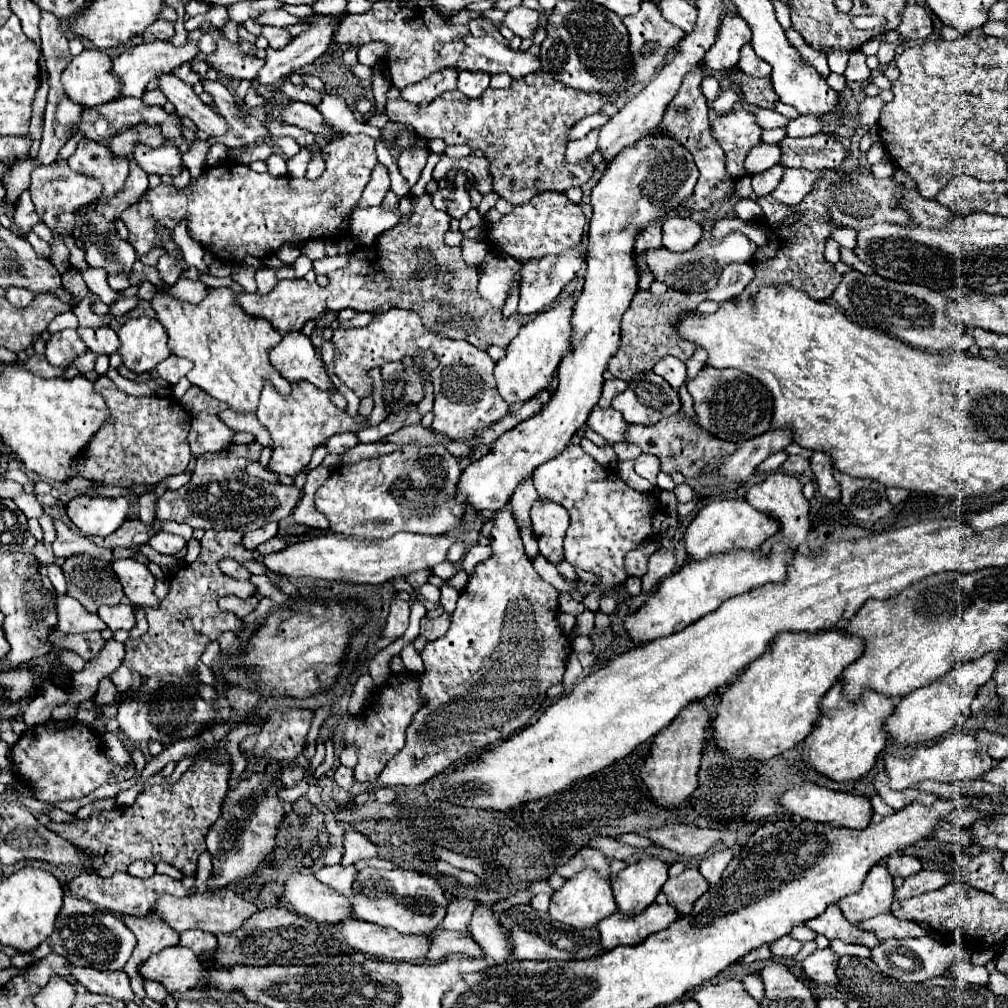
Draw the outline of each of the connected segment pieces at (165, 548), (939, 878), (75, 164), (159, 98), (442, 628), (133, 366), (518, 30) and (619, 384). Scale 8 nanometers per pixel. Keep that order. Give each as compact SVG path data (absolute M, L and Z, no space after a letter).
M156 534L150 540L150 546L160 554L178 554L182 548L186 548L186 540L176 534Z
M922 870L914 876L908 876L904 880L904 884L894 890L894 900L904 900L904 898L910 898L914 894L924 894L928 890L936 890L936 888L940 888L940 886L952 882L952 880L954 880L952 874Z
M82 140L76 152L68 158L68 164L72 170L88 174L102 184L98 202L108 202L108 198L114 198L122 190L128 176L128 160L112 158L106 146L92 140Z
M148 90L144 96L142 96L142 100L144 100L144 104L148 104L148 106L164 106L168 100L162 96L162 92L160 90Z
M442 614L438 618L422 618L420 622L420 636L426 640L436 640L440 638L450 626L450 614Z
M152 318L128 320L118 330L118 338L122 342L118 354L122 356L124 366L130 368L134 374L144 374L154 370L158 362L170 356L166 344L168 336L158 320Z
M518 6L506 12L502 24L506 24L518 38L532 38L534 32L538 30L538 22L540 22L540 12L526 6Z
M614 378L614 380L608 380L608 382L604 382L604 388L602 388L602 396L600 396L600 406L610 406L610 402L612 402L612 398L616 396L616 394L620 394L620 392L624 392L628 388L628 384L624 382L624 380L618 380L618 378Z

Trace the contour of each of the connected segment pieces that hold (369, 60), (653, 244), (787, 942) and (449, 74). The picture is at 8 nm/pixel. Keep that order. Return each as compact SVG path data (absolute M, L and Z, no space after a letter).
M372 42L366 46L360 46L358 50L358 62L364 66L374 68L386 54L386 44L384 42Z
M652 222L648 224L648 228L644 232L640 232L638 240L636 240L636 254L638 254L638 262L642 260L640 256L650 250L650 248L660 248L660 222Z
M784 936L784 938L780 938L780 940L770 942L770 950L772 950L772 954L778 956L778 958L790 958L790 956L794 956L800 948L802 948L802 942L794 940L792 936Z
M440 70L422 82L416 82L400 92L398 98L404 98L406 102L414 102L416 106L424 106L426 102L432 102L436 96L457 89L458 70Z

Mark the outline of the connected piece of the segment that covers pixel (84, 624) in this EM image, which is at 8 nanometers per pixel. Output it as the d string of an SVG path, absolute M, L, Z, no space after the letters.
M58 596L56 598L56 614L58 624L56 630L64 634L76 634L76 632L92 632L92 630L104 630L106 624L98 618L98 614L88 612L78 600L70 596Z

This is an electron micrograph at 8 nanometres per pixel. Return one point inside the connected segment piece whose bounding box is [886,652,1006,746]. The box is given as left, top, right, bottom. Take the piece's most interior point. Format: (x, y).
(928, 712)

